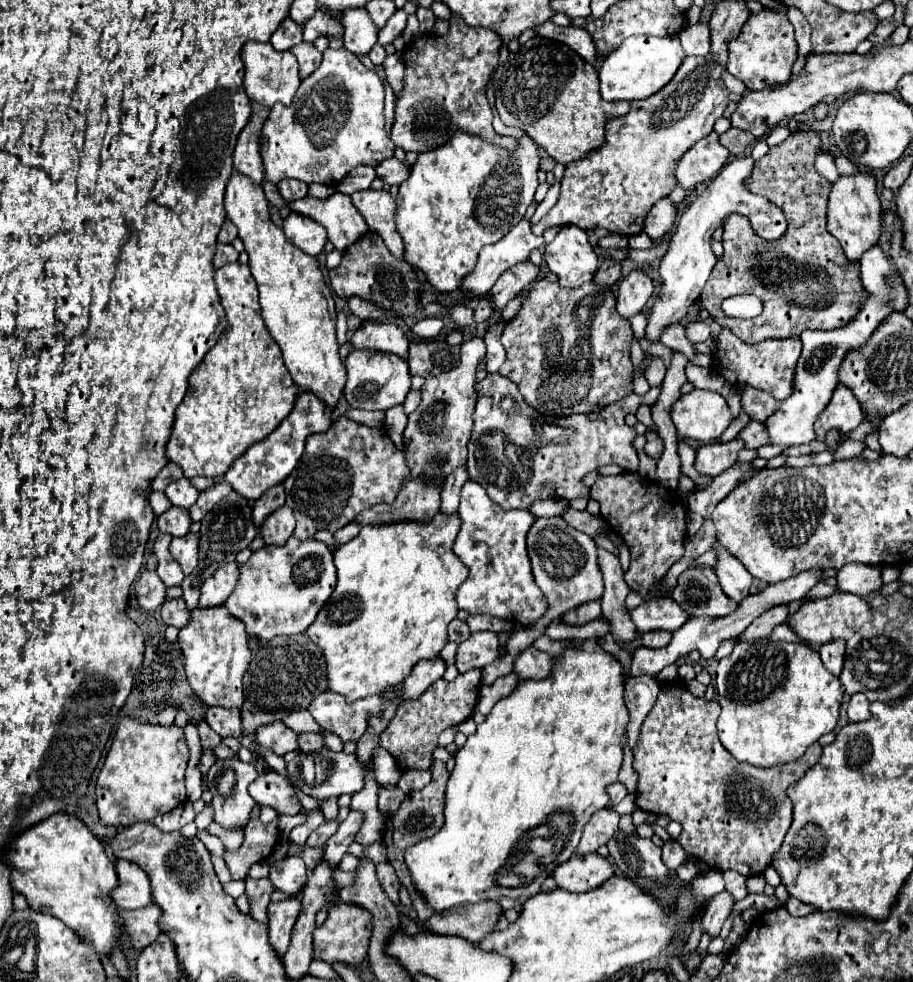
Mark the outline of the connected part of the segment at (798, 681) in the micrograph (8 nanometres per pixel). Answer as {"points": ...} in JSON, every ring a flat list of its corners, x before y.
{"points":[[770,637,758,641,740,641,734,651,720,659,716,671,716,699,722,707,718,717,718,737,722,745,740,763,756,767,774,767,794,761,804,755,806,747,816,743,822,735,830,733,838,721,842,703,842,683,830,675,818,657,818,651,804,643,774,641]]}

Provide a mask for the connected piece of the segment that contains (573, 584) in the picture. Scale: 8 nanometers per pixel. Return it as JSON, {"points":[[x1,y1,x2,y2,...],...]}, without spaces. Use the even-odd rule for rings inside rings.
{"points":[[538,517,528,531,526,543,528,543,528,555,532,561,532,573,534,573,536,585,542,589,546,599,550,599,550,605,548,605,546,615,538,623,529,626,518,625,518,623,513,625,514,633,510,635,508,643,506,643,508,655,504,659,496,659,494,663,484,667,484,671,482,671,484,683,492,683,494,679,498,679,502,675,512,673,514,657,522,651,522,647,530,647,532,641,544,633,544,627,550,621,560,619,568,609,576,609,582,603,602,597,602,591,604,591,602,573,600,573,600,567,596,561,596,543,586,533,574,529,572,525,566,525,566,521,562,521,562,517,548,517,548,519]]}

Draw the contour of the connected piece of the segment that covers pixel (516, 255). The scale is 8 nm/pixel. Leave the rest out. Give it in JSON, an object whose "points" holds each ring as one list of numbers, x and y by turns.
{"points":[[522,219,514,229,508,231,506,237,502,237,502,241,486,245,480,251,478,265,470,275,466,275,466,279,462,281,462,289,468,289,478,297,486,295,506,269,526,261,530,251,540,247,544,247,544,239,532,235,530,221]]}

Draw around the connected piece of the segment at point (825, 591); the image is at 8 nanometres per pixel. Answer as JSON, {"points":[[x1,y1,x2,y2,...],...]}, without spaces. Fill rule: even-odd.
{"points":[[820,583,820,585,816,585,806,597,808,599,820,599,820,597,826,597,826,595,832,595,832,593,836,593,838,591,838,587,832,587,832,585,828,585,828,583]]}

